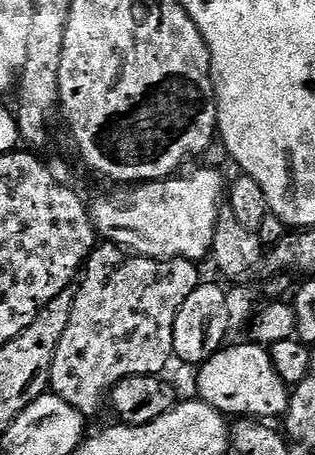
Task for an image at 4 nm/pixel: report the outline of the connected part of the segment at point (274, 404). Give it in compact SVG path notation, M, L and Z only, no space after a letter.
M232 345L219 349L210 360L195 370L196 393L228 419L255 419L272 423L288 412L290 386L282 383L278 371L274 371L271 352L263 345Z

